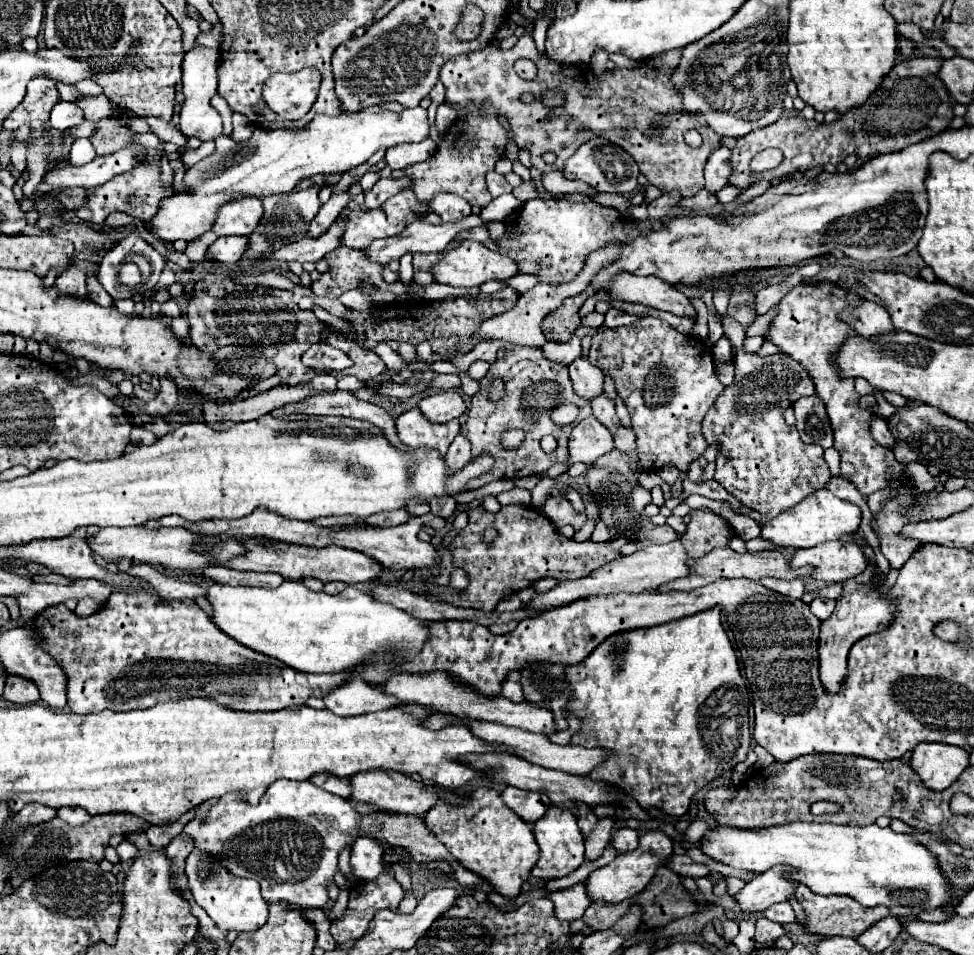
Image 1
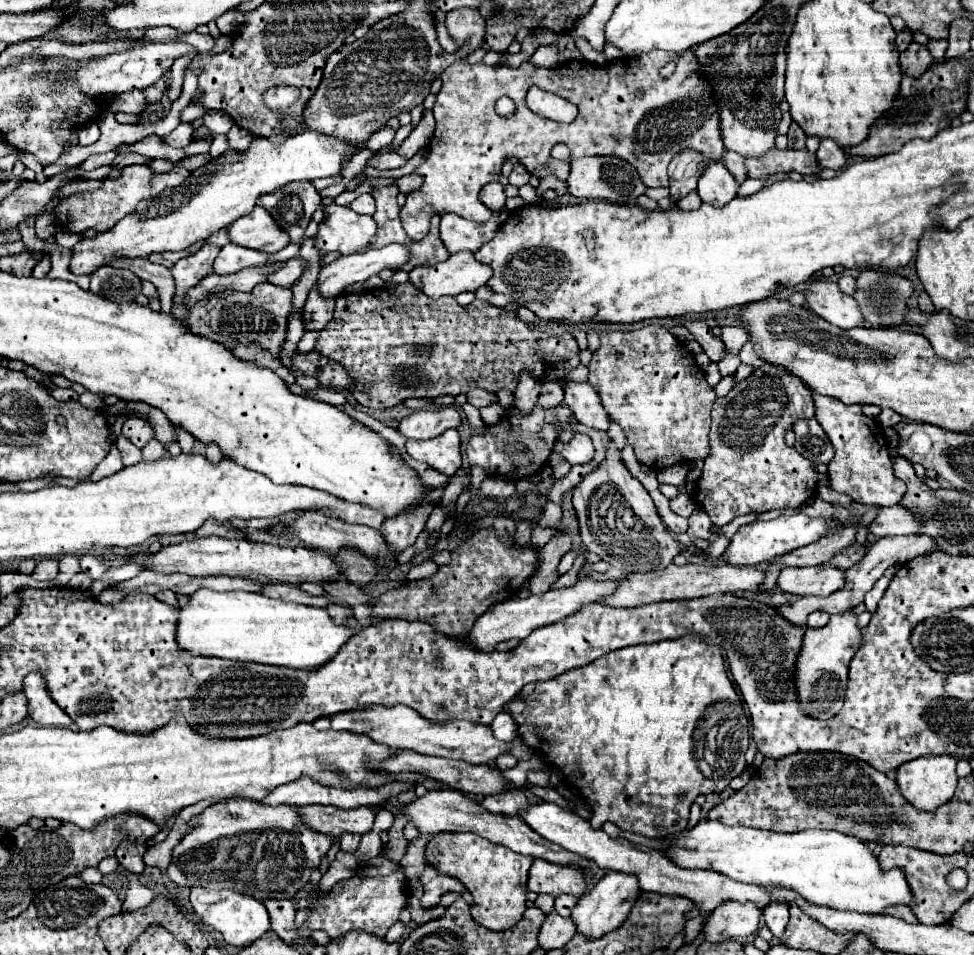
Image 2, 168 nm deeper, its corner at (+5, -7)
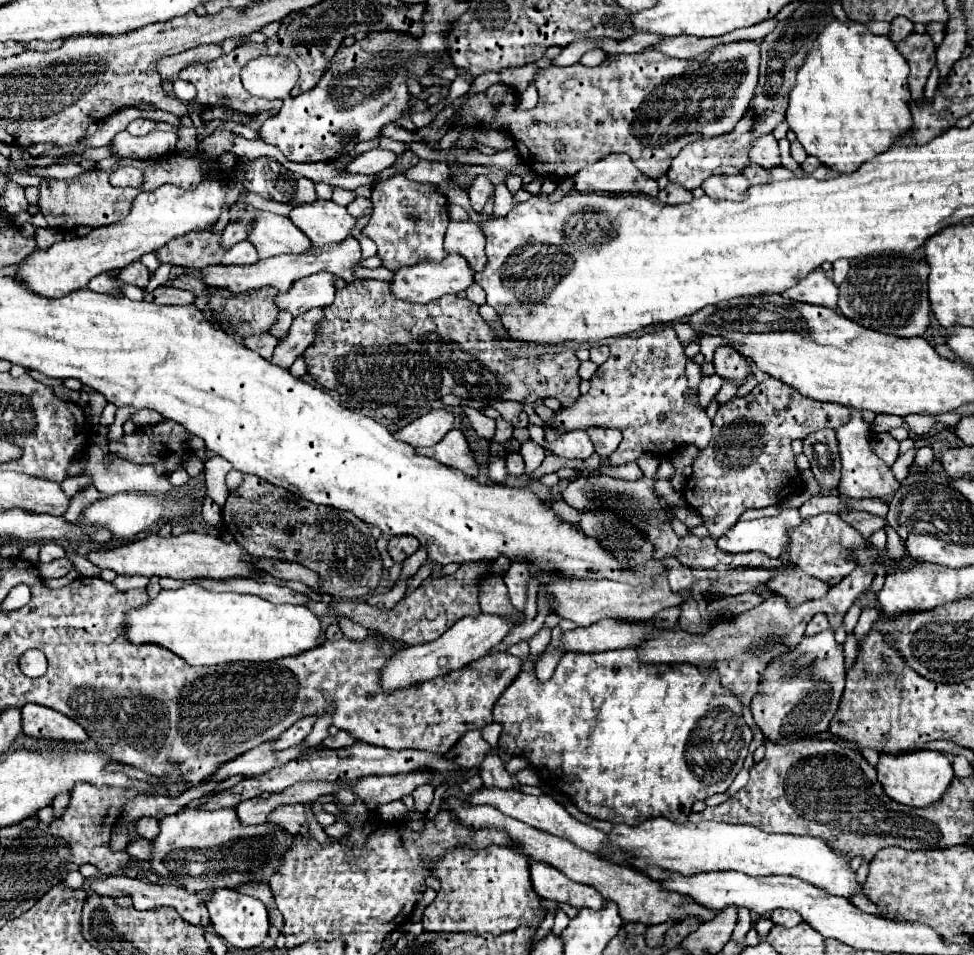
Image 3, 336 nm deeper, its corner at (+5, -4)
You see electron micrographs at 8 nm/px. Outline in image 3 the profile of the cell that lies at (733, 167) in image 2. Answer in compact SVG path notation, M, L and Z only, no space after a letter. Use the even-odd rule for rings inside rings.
M749 164L749 166L745 166L741 174L743 174L751 184L767 184L767 182L769 182L769 178L767 178L767 170L761 168L761 166L757 166L757 164Z

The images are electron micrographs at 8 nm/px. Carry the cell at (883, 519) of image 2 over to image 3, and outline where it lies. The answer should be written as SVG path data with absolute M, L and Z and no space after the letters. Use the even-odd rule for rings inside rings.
M849 510L849 512L841 512L843 518L847 518L847 522L851 522L851 526L855 526L855 530L859 530L859 534L863 534L863 538L869 538L875 530L881 530L887 526L887 520L869 512L857 512L857 510Z

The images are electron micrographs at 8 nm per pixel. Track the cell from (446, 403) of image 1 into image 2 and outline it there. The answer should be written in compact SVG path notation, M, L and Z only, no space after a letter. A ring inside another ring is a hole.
M443 407L437 411L421 409L399 423L399 433L407 439L433 439L459 425L461 415L457 407Z

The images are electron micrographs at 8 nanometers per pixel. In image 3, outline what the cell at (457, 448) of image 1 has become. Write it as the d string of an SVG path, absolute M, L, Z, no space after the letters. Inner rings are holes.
M391 536L389 538L389 556L395 562L403 562L407 556L411 556L419 548L419 540L415 536Z

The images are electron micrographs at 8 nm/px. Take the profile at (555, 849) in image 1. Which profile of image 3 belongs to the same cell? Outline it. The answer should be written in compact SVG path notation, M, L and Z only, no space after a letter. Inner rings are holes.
M531 862L531 884L541 898L555 900L559 904L571 904L575 908L587 906L593 910L603 906L603 898L595 888L569 880L563 872L545 862Z

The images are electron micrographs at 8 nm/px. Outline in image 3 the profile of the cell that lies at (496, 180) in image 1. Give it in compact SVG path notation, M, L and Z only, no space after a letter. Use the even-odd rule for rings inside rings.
M477 176L475 182L471 184L471 190L469 190L473 210L481 212L483 206L487 204L487 200L493 198L493 192L495 192L495 184L487 176Z

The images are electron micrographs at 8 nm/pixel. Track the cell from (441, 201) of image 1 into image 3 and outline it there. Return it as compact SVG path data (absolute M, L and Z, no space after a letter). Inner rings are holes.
M463 220L451 222L445 232L445 250L447 254L461 254L467 258L475 272L481 272L487 258L485 258L485 234L479 222Z

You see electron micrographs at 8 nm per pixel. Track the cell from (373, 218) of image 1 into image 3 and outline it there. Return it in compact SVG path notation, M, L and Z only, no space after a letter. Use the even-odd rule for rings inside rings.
M317 200L311 206L297 206L289 212L289 218L315 248L345 240L357 224L357 218L333 200Z

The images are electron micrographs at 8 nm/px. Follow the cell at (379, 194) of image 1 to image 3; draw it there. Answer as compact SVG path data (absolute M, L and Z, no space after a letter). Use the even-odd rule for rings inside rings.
M357 196L349 206L347 206L347 210L349 210L349 214L351 216L355 216L355 218L361 218L361 216L369 216L371 214L371 200L369 198L363 198L363 196Z

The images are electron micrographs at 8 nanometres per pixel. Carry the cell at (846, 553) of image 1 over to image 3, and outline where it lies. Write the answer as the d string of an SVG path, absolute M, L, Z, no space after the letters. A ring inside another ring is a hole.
M793 568L793 570L769 580L767 588L771 588L771 592L775 592L775 594L785 596L795 606L805 600L823 598L831 586L819 578L805 574L801 568Z

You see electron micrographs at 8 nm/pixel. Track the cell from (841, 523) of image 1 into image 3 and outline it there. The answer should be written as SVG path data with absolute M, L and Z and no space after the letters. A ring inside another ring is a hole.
M783 510L777 516L739 520L731 530L727 530L717 546L729 554L741 552L763 552L769 558L779 558L789 548L789 532L797 528L801 516L797 510Z

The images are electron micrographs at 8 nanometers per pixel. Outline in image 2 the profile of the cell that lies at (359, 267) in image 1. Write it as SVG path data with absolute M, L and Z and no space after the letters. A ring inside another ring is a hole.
M311 289L303 307L305 331L321 331L331 321L333 307L335 299L323 299L319 293L315 293L315 289Z

